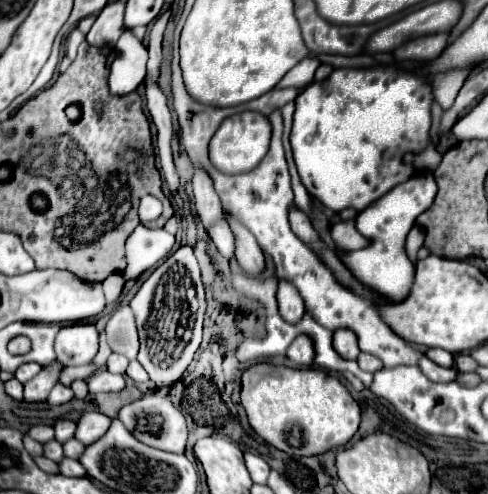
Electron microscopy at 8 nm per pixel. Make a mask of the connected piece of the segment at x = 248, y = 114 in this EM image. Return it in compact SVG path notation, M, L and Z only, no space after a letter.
M244 111L244 113L232 115L224 119L224 123L220 125L220 129L214 133L210 141L210 161L222 173L228 173L228 175L246 173L254 169L262 161L262 157L268 153L270 135L272 135L272 125L266 115L258 111Z

